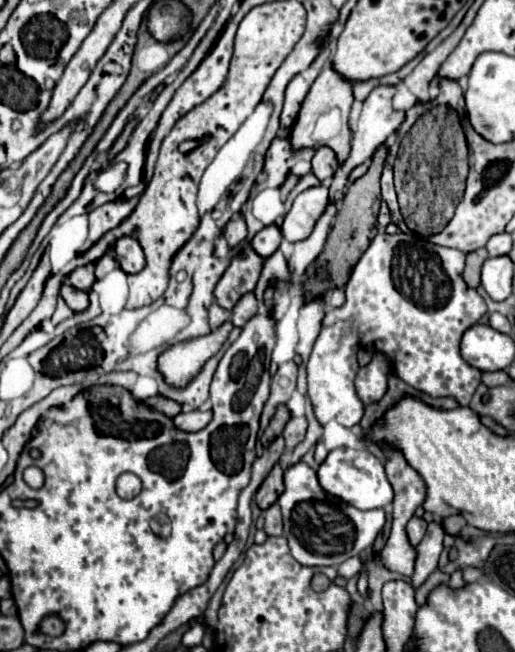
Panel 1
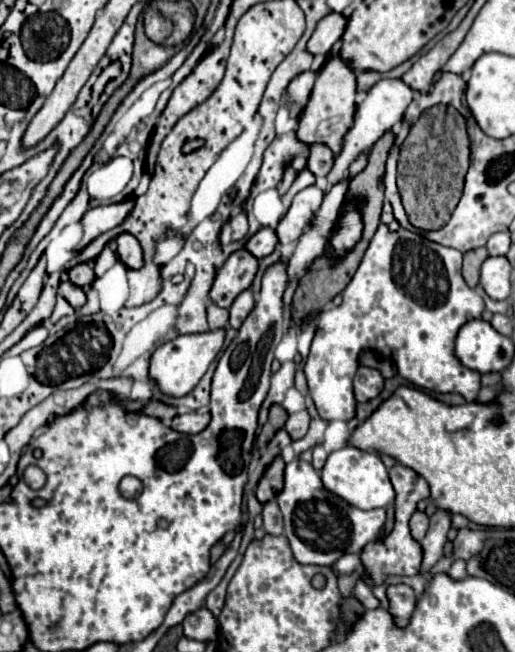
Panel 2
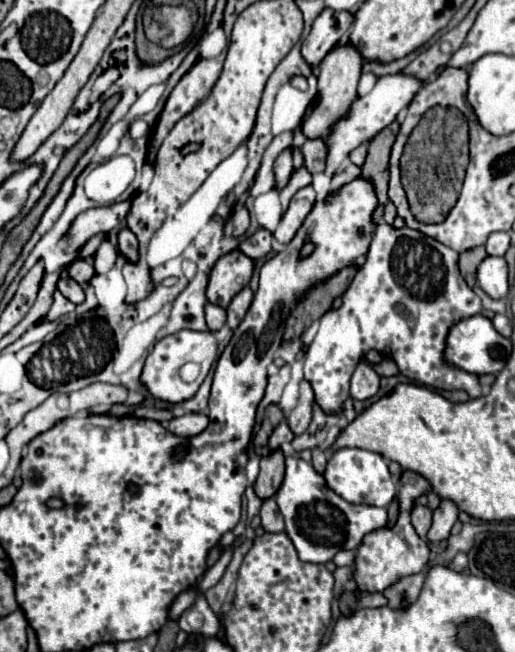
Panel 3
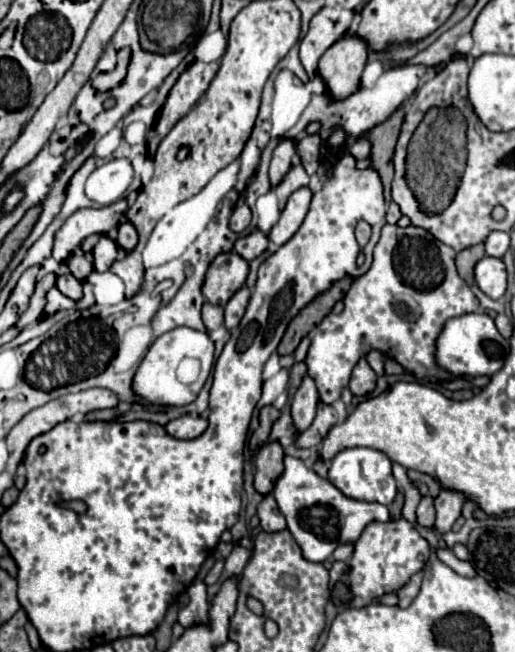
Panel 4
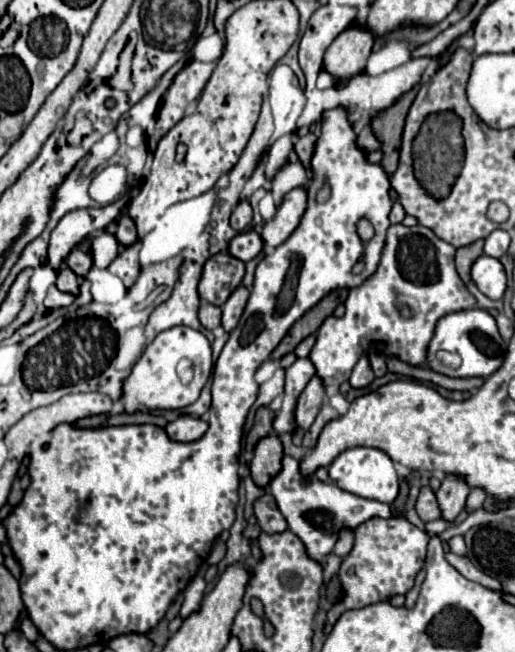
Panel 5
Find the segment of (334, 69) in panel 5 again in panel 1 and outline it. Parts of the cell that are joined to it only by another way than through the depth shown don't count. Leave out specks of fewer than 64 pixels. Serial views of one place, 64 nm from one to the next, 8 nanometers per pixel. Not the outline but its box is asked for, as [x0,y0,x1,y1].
[290,66,354,164]

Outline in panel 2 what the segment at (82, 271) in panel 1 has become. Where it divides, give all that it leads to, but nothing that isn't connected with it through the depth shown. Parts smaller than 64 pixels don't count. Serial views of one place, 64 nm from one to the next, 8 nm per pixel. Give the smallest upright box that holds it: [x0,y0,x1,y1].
[68,262,96,288]

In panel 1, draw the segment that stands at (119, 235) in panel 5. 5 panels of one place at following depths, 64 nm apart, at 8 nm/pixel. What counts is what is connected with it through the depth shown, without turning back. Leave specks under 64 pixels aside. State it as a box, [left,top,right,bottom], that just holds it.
[114,238,144,274]

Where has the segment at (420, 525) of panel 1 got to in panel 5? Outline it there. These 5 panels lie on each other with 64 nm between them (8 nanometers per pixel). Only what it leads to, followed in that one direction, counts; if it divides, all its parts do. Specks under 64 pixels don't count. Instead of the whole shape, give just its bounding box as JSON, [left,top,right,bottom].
[416,486,440,522]

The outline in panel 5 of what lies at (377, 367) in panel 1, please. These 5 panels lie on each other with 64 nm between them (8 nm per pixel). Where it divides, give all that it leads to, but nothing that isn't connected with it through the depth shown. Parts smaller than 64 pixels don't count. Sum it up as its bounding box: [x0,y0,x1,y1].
[350,356,374,388]

